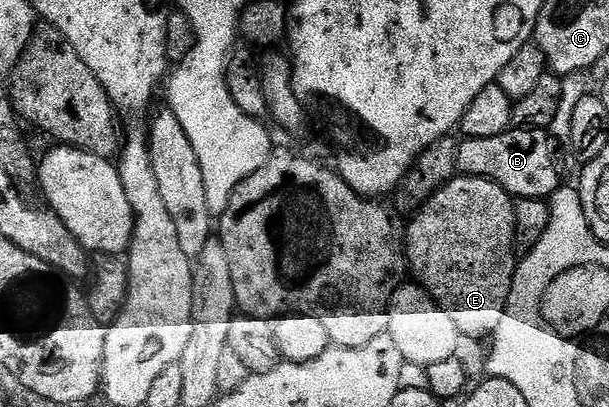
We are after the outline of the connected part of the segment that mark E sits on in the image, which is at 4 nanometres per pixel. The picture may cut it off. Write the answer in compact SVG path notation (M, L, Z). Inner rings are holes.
M455 176L422 205L405 227L404 253L413 281L447 310L463 339L489 339L500 328L500 320L504 320L516 269L514 203L510 193L492 180Z

